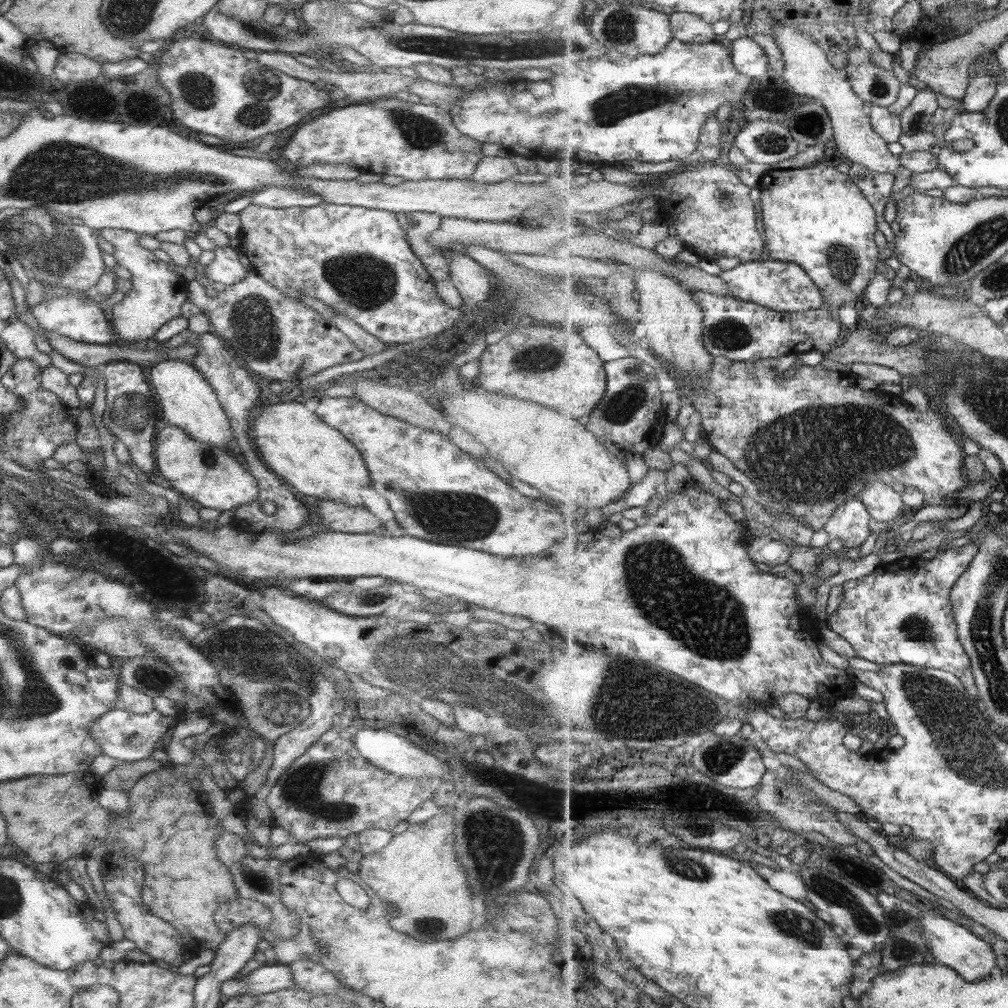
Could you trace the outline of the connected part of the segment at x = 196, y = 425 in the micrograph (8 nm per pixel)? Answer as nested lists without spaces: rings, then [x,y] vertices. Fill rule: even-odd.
[[[165,360],[150,366],[150,389],[158,403],[159,416],[168,425],[181,429],[194,441],[207,443],[226,450],[226,443],[232,439],[232,430],[228,423],[215,391],[203,378],[203,375],[187,361]]]

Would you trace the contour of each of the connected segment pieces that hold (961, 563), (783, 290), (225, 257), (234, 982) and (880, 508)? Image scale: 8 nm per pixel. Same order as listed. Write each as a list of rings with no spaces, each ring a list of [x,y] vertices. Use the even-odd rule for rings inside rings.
[[[971,542],[961,547],[949,547],[932,559],[902,557],[883,564],[869,576],[853,579],[843,584],[844,599],[841,606],[827,620],[835,633],[852,645],[858,656],[881,665],[911,664],[925,669],[946,670],[956,674],[963,686],[980,702],[980,691],[972,671],[972,662],[958,635],[958,624],[950,603],[950,592],[959,577],[969,568],[978,553],[978,546]]]
[[[760,260],[741,263],[719,274],[725,284],[729,284],[729,296],[767,306],[771,310],[786,313],[822,309],[826,306],[821,288],[809,276],[804,267],[781,260]]]
[[[229,246],[216,247],[215,258],[204,266],[205,278],[211,280],[212,283],[222,284],[224,287],[243,280],[248,270],[239,263],[235,251]]]
[[[268,962],[259,968],[242,972],[241,974],[226,980],[219,985],[219,992],[223,999],[237,996],[257,996],[277,990],[293,989],[289,969],[285,964],[277,965]]]
[[[882,480],[872,482],[859,498],[869,508],[877,522],[886,523],[895,520],[905,506],[900,492],[895,492],[891,485]]]

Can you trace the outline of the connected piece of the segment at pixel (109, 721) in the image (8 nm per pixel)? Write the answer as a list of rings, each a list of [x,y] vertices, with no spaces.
[[[117,707],[101,715],[95,723],[91,723],[87,734],[93,737],[100,752],[105,756],[117,760],[118,764],[133,763],[148,759],[155,750],[166,752],[175,725],[177,716],[174,715],[163,716],[156,710],[151,710],[147,714],[129,714]]]

